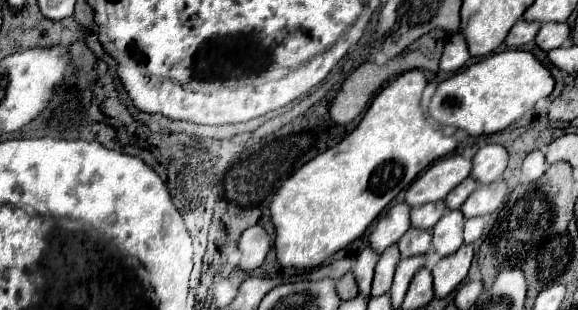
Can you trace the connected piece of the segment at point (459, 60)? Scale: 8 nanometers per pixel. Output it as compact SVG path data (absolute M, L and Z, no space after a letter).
M452 34L444 48L444 54L440 58L440 70L456 72L466 64L468 58L470 58L470 54L468 54L466 40L462 38L462 34Z

